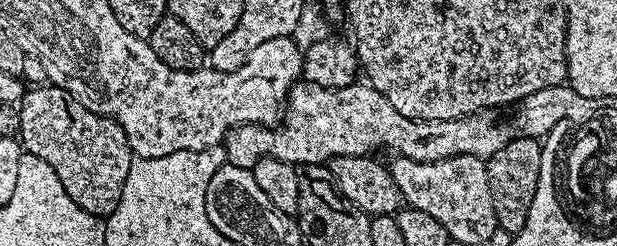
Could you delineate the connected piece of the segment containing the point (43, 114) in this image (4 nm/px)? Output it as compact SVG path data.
M46 83L36 87L26 88L25 94L19 102L21 111L21 132L19 140L24 152L43 159L59 175L59 183L63 183L63 191L83 207L91 215L102 219L108 218L115 211L119 199L123 195L123 183L127 183L127 171L131 171L131 163L135 154L127 143L127 135L123 135L123 127L110 117L101 117L95 111L83 107L79 99L71 96L66 89Z

